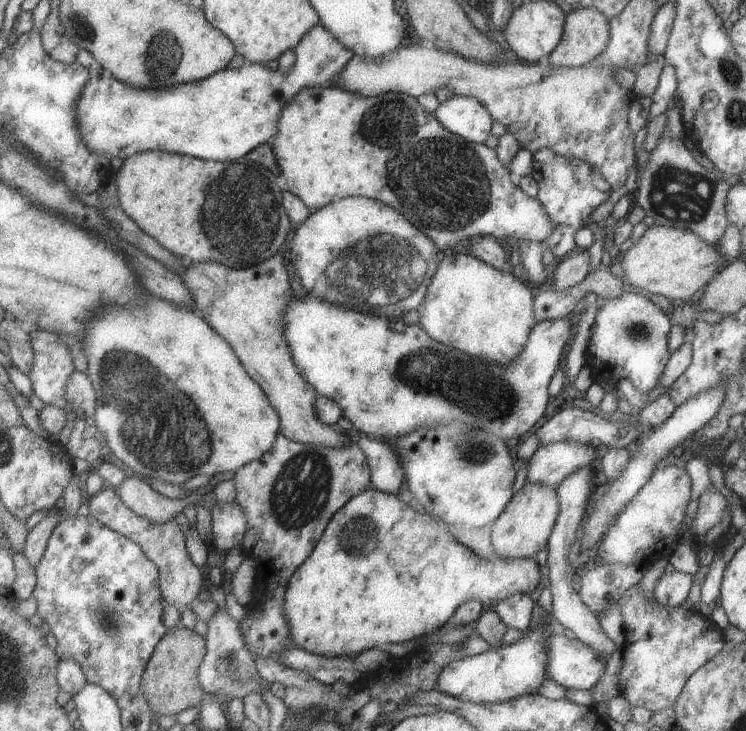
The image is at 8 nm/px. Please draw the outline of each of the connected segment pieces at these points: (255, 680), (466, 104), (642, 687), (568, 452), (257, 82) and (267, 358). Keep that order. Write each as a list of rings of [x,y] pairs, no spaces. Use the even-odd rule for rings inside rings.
[[[219,609],[208,622],[208,633],[205,637],[206,654],[200,663],[199,679],[208,695],[226,694],[232,698],[243,699],[251,692],[261,689],[262,680],[259,670],[239,629],[239,622],[232,619],[226,610]]]
[[[454,94],[440,104],[435,117],[446,130],[473,143],[486,142],[494,121],[481,102]]]
[[[640,585],[631,586],[624,592],[620,597],[619,607],[625,628],[625,643],[620,648],[623,662],[618,674],[620,694],[624,695],[633,707],[643,706],[653,714],[664,708],[673,708],[675,700],[687,684],[688,677],[722,650],[726,641],[723,630],[709,617],[694,609],[655,605]]]
[[[558,441],[541,446],[526,462],[526,482],[556,488],[566,475],[590,465],[593,459],[591,444]]]
[[[318,23],[316,26],[313,26],[298,43],[298,46],[294,49],[296,57],[296,62],[290,74],[282,74],[279,70],[268,70],[265,64],[250,63],[247,62],[245,65],[242,65],[240,68],[233,69],[222,69],[221,71],[215,72],[210,76],[207,76],[205,79],[197,80],[193,83],[178,83],[178,86],[160,87],[156,88],[134,88],[134,85],[128,85],[123,83],[121,80],[115,79],[114,75],[110,72],[105,71],[101,74],[92,73],[91,77],[88,79],[88,82],[82,87],[82,92],[80,98],[76,103],[76,116],[77,116],[77,125],[79,126],[84,144],[94,153],[99,154],[105,157],[108,157],[110,160],[112,158],[122,158],[123,160],[126,157],[129,157],[133,153],[142,152],[142,151],[168,151],[171,153],[180,153],[183,155],[190,155],[196,158],[201,158],[204,160],[236,160],[236,158],[242,159],[248,152],[260,146],[260,144],[271,143],[278,132],[278,119],[280,116],[280,111],[282,107],[288,102],[291,101],[294,96],[296,96],[303,88],[308,87],[330,87],[333,82],[337,79],[337,74],[341,73],[342,68],[346,66],[346,63],[355,55],[354,51],[351,51],[351,48],[345,47],[344,43],[341,43],[322,23]]]
[[[286,238],[274,256],[254,266],[246,268],[241,266],[237,269],[216,261],[204,261],[196,265],[187,264],[179,277],[191,294],[197,311],[223,339],[230,343],[242,361],[246,372],[264,389],[270,404],[280,417],[280,434],[299,443],[320,447],[343,447],[349,445],[350,440],[346,436],[338,434],[334,426],[325,425],[321,420],[318,420],[314,408],[315,398],[318,396],[316,389],[310,386],[300,374],[284,336],[283,312],[286,307],[289,307],[289,302],[294,296],[288,283],[291,269],[284,265],[284,258],[282,257],[286,248],[287,250],[290,249],[289,244]]]

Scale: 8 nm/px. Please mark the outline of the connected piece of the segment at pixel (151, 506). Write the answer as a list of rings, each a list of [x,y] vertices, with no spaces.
[[[133,475],[115,486],[118,496],[138,516],[152,519],[155,523],[163,523],[174,517],[188,505],[185,499],[169,499],[156,492],[144,478]]]

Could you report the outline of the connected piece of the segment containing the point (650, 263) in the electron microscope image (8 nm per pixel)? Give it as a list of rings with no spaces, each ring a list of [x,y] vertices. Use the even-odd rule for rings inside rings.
[[[664,225],[648,228],[639,242],[629,243],[616,253],[630,285],[665,296],[674,304],[690,301],[700,288],[711,284],[718,276],[724,259],[716,245],[706,242],[696,233]]]

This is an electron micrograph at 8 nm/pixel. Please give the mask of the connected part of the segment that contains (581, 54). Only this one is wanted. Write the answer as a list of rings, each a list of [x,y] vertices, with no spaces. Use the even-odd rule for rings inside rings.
[[[592,7],[565,15],[564,32],[558,46],[545,59],[556,67],[581,67],[606,50],[611,39],[606,15]]]

